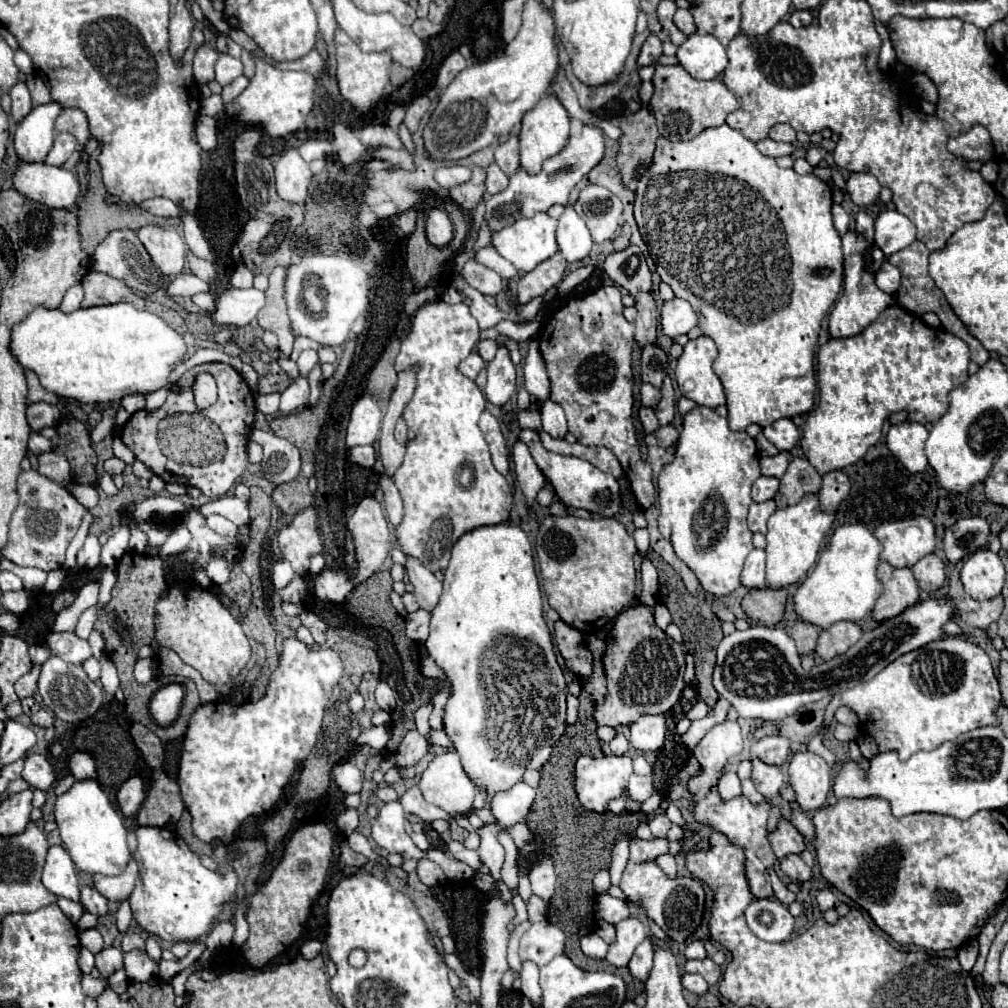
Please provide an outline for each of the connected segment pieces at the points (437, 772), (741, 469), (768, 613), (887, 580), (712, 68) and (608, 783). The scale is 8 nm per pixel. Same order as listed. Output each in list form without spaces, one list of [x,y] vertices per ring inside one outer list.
[[[449,750],[435,756],[419,780],[423,798],[445,812],[467,814],[475,798],[475,786],[463,772],[459,754]]]
[[[695,406],[689,414],[685,414],[683,418],[683,432],[679,436],[679,442],[677,442],[677,452],[675,452],[675,458],[673,462],[665,464],[659,478],[657,478],[657,486],[659,486],[659,508],[661,508],[661,514],[659,514],[659,530],[661,534],[673,544],[673,550],[677,554],[679,560],[683,560],[691,570],[693,574],[699,578],[701,586],[709,592],[709,594],[715,594],[715,596],[727,596],[731,594],[739,584],[741,584],[741,570],[743,570],[743,562],[747,558],[747,554],[753,550],[753,542],[751,542],[751,530],[747,528],[747,510],[751,506],[751,484],[761,476],[759,472],[759,454],[757,454],[757,444],[755,440],[747,434],[747,432],[735,432],[729,428],[729,422],[727,418],[721,418],[715,410],[711,408],[705,408],[705,406]]]
[[[761,588],[761,590],[749,590],[741,602],[743,612],[765,626],[775,626],[785,612],[785,600],[787,590],[785,588]]]
[[[879,562],[877,576],[883,584],[883,592],[873,608],[875,622],[895,618],[919,600],[919,586],[909,568],[893,568],[887,562]]]
[[[691,34],[679,48],[677,48],[677,60],[679,64],[695,78],[695,80],[713,80],[717,78],[725,66],[727,66],[727,52],[721,46],[721,42],[717,38],[713,38],[711,34],[701,36],[701,34]]]
[[[581,756],[575,764],[575,790],[579,802],[593,812],[605,812],[609,800],[623,794],[631,774],[629,756]]]

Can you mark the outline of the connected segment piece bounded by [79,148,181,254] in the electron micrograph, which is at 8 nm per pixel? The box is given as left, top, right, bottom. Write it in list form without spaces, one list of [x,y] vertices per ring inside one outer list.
[[[97,148],[91,158],[89,158],[89,190],[85,194],[85,198],[81,200],[79,204],[79,230],[81,230],[81,238],[83,238],[83,250],[93,254],[93,250],[97,248],[97,244],[111,232],[111,230],[123,230],[123,228],[129,228],[129,230],[137,230],[141,226],[147,226],[147,224],[155,224],[155,226],[177,226],[181,220],[179,218],[161,218],[161,216],[153,216],[151,212],[143,210],[141,206],[137,204],[129,204],[129,206],[119,206],[119,204],[109,204],[107,202],[107,188],[103,184],[103,178],[101,178],[101,166],[97,162],[99,158],[99,152],[101,148]]]

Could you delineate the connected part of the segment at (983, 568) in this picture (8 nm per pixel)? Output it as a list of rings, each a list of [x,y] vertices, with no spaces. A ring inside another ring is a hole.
[[[987,548],[973,552],[961,568],[961,582],[965,592],[975,600],[989,600],[999,596],[1005,582],[1005,568],[1001,558]]]

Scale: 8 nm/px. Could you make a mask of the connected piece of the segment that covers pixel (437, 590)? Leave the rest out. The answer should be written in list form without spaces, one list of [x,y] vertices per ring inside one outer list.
[[[405,556],[405,558],[407,558],[405,570],[413,584],[413,594],[419,602],[419,606],[431,612],[435,608],[435,604],[439,602],[443,586],[433,576],[433,572],[427,566],[423,566],[423,562],[417,562],[417,558],[411,558],[411,556]]]

